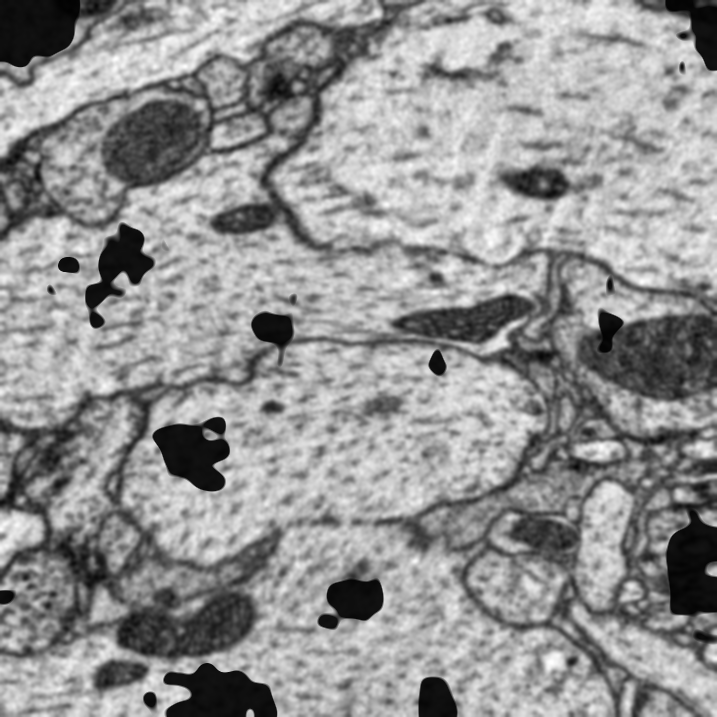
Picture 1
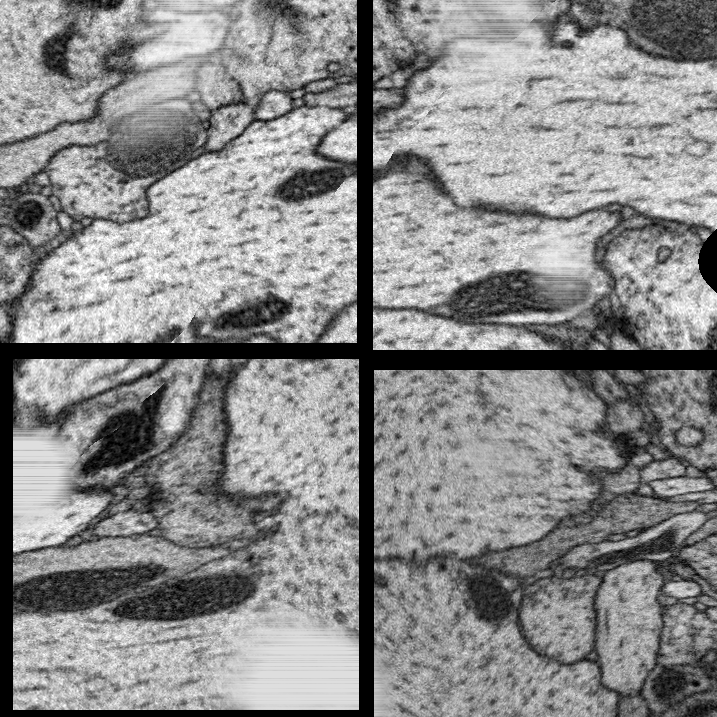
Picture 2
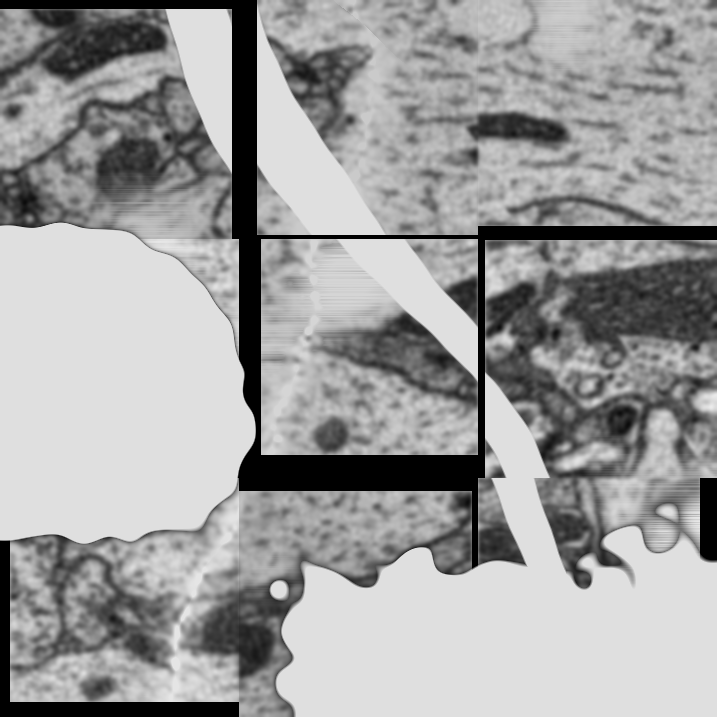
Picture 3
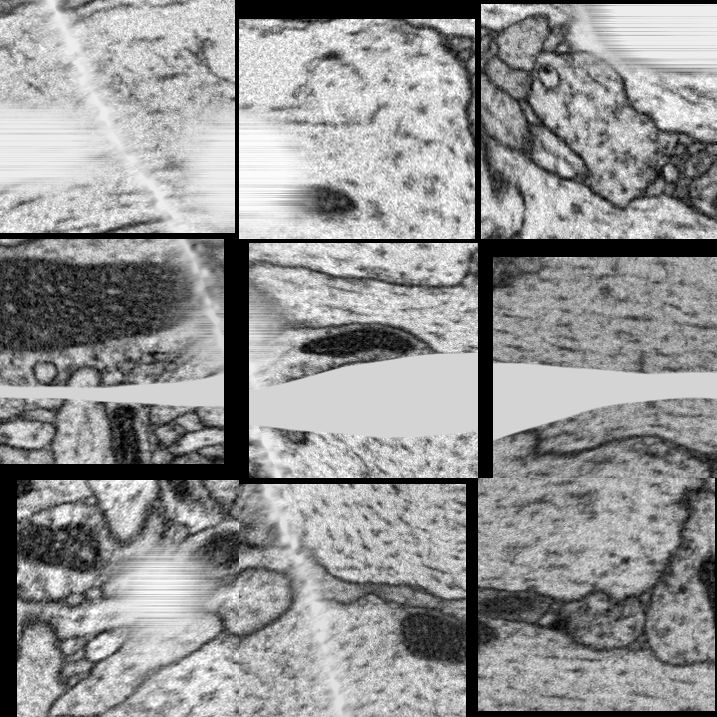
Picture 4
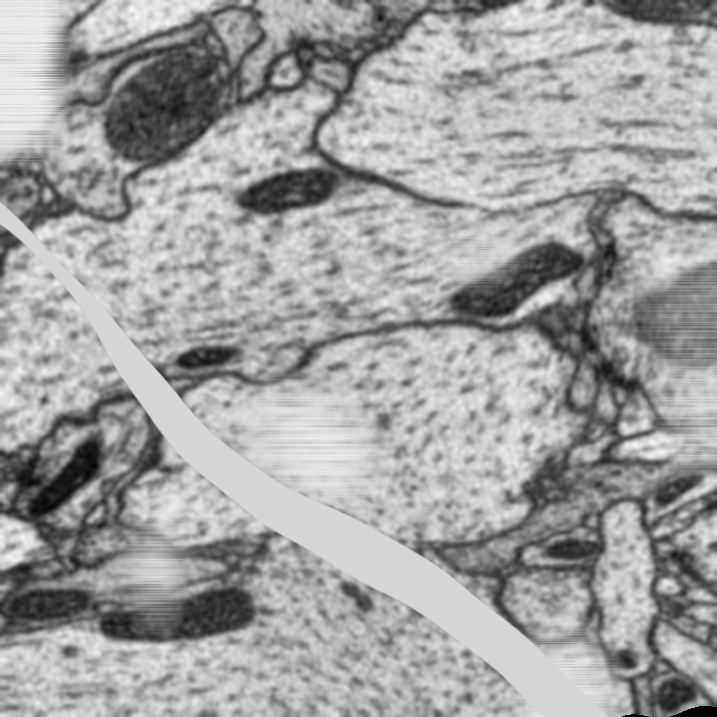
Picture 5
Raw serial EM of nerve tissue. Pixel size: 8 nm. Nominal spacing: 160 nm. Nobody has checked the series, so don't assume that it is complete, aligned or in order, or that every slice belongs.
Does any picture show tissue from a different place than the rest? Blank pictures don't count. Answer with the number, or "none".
none

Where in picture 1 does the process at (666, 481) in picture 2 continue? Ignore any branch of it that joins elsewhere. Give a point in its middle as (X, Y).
(600, 452)

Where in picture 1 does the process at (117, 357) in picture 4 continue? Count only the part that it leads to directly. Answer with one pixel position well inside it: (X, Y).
(641, 366)

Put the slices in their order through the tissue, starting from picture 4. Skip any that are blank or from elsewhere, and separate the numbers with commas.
4, 3, 1, 5, 2

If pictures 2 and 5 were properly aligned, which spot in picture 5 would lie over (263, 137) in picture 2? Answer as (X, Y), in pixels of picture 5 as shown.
(293, 107)

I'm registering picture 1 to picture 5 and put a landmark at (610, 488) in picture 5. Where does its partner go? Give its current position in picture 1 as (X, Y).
(599, 481)

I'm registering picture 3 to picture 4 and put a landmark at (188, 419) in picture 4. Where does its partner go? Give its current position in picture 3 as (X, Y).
(557, 437)

